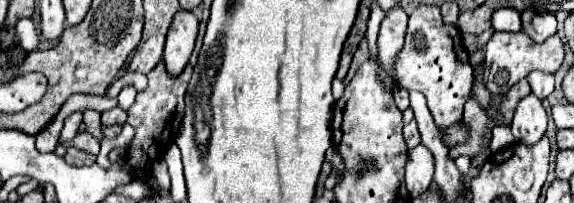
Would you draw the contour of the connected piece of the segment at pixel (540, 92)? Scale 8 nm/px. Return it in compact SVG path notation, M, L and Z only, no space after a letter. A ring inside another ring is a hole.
M532 71L526 79L528 79L530 87L532 87L532 93L538 99L546 99L554 91L554 75L540 73L540 71Z

